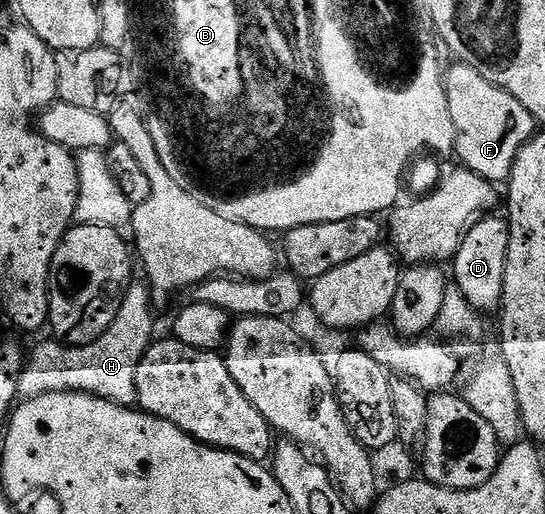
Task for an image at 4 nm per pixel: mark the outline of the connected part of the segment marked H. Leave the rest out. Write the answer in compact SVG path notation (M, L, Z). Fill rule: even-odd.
M131 282L130 287L124 293L122 304L112 321L112 325L108 325L108 329L100 337L96 337L96 341L79 347L67 347L66 344L57 341L40 344L31 355L29 352L28 358L23 364L22 372L18 377L19 394L23 398L31 399L37 395L56 393L57 391L83 391L89 395L119 403L121 407L134 407L138 402L136 369L155 338L154 307L150 304L150 299L152 300L152 292L145 282Z

